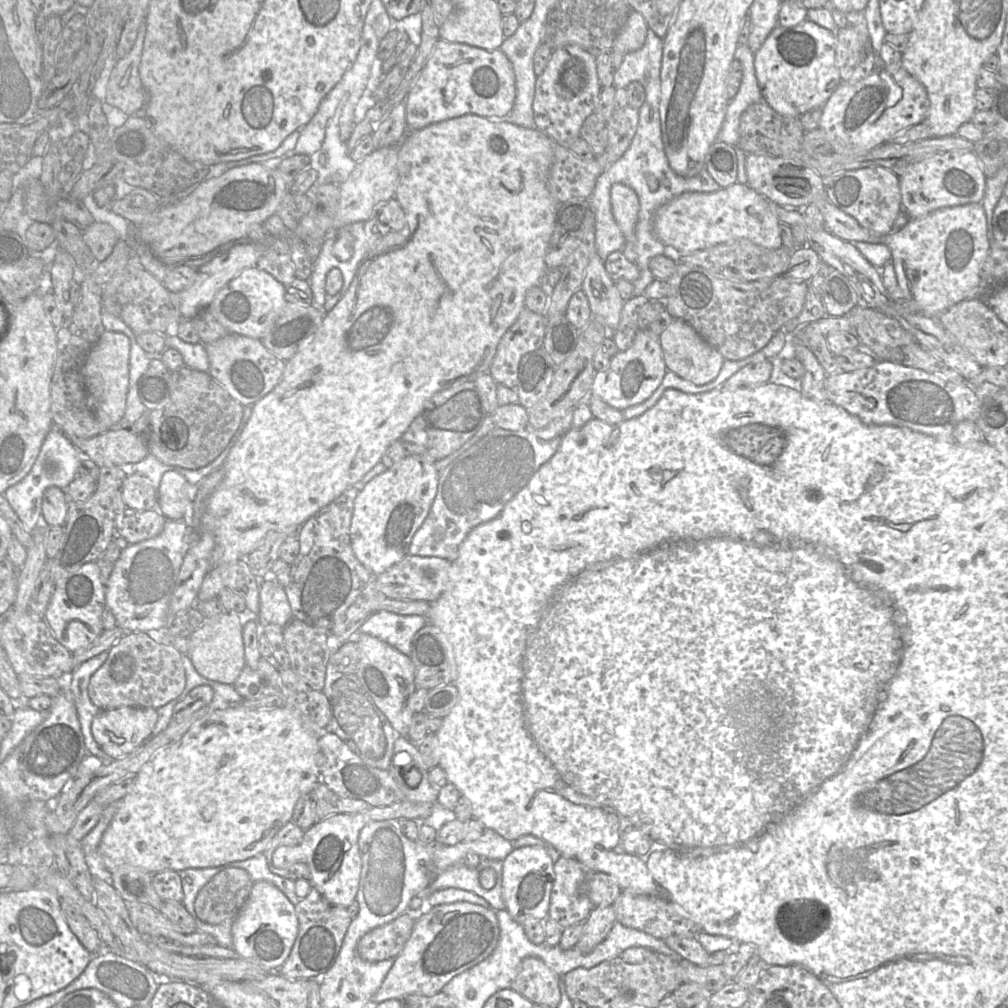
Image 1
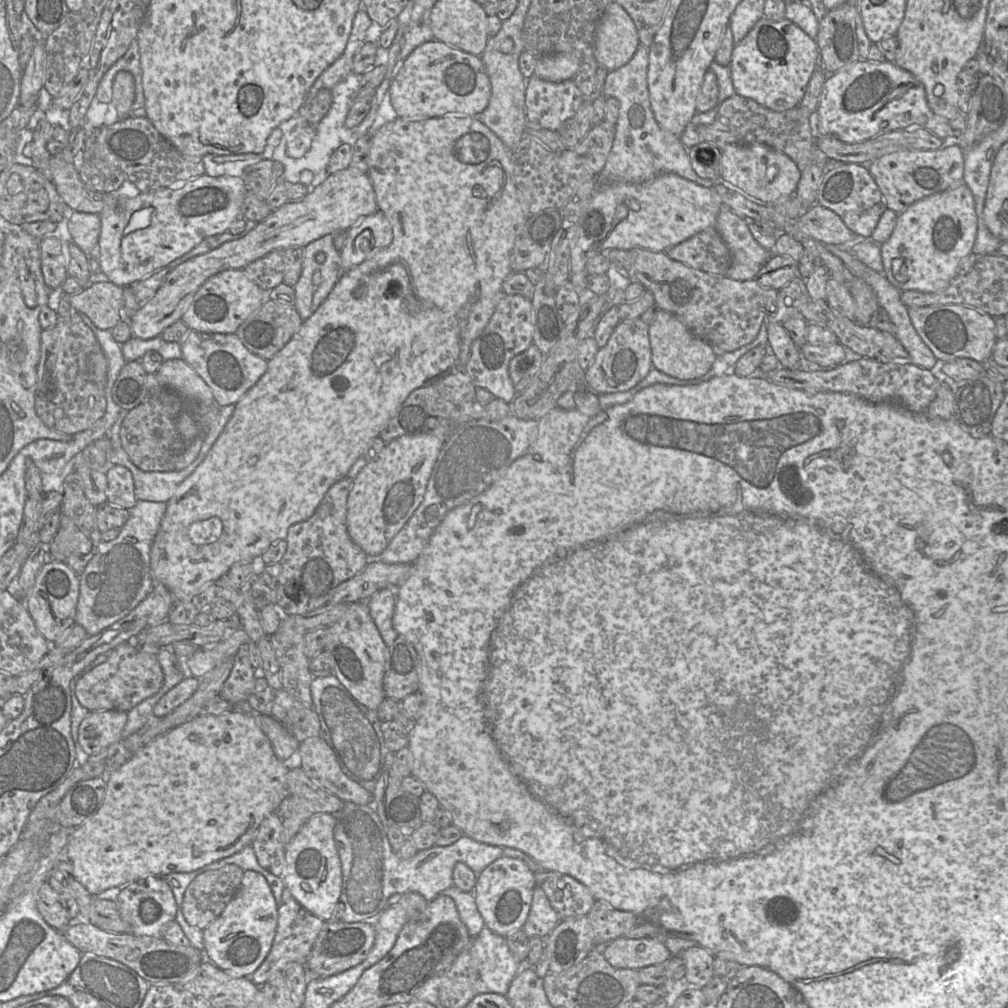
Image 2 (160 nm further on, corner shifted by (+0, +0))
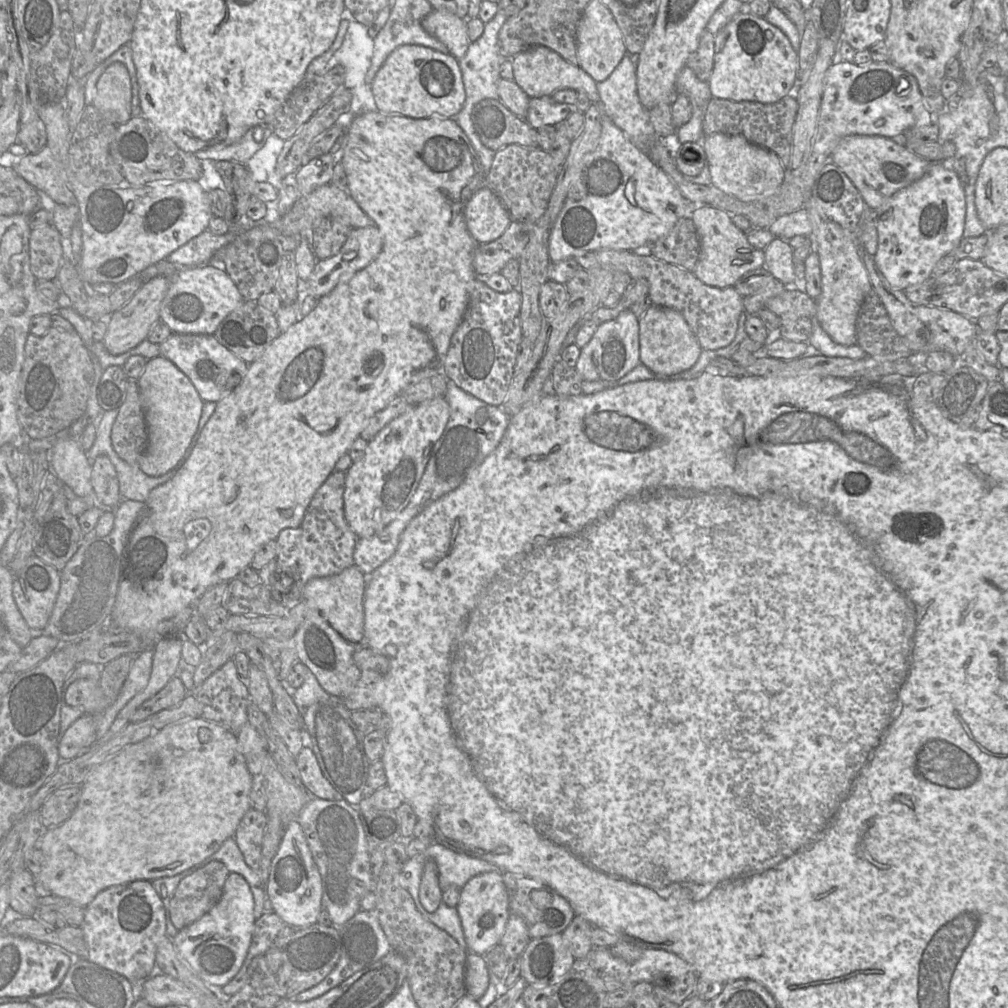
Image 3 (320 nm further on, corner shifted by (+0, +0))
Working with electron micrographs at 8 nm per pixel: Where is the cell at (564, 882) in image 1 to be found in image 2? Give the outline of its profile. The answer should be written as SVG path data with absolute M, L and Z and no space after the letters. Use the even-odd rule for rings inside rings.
M536 886L528 917L522 927L529 938L544 938L549 935L561 921L558 913L552 908L541 887Z

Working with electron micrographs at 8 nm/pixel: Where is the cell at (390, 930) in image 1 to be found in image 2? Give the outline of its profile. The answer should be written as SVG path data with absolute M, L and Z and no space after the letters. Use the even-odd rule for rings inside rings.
M325 921L305 963L309 978L326 978L361 963L373 947L375 935L373 921Z

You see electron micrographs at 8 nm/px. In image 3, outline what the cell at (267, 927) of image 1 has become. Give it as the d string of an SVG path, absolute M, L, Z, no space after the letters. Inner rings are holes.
M230 873L219 901L205 915L187 927L179 929L178 933L170 938L178 955L207 985L222 987L239 972L251 944L255 921L254 897L248 882L240 874Z

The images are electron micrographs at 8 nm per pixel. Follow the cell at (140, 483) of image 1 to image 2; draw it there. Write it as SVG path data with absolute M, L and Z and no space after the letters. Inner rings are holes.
M112 465L106 475L108 480L107 502L128 510L134 507L137 499L132 472L125 466Z

